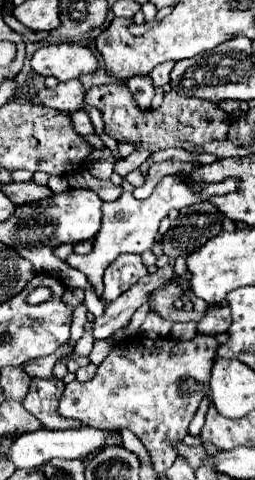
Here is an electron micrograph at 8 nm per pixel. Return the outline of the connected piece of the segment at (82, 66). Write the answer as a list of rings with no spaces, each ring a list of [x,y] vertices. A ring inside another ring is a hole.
[[[47,44],[41,46],[31,58],[31,68],[43,76],[55,76],[57,80],[73,80],[83,74],[93,74],[99,68],[99,60],[89,46],[81,44]]]

